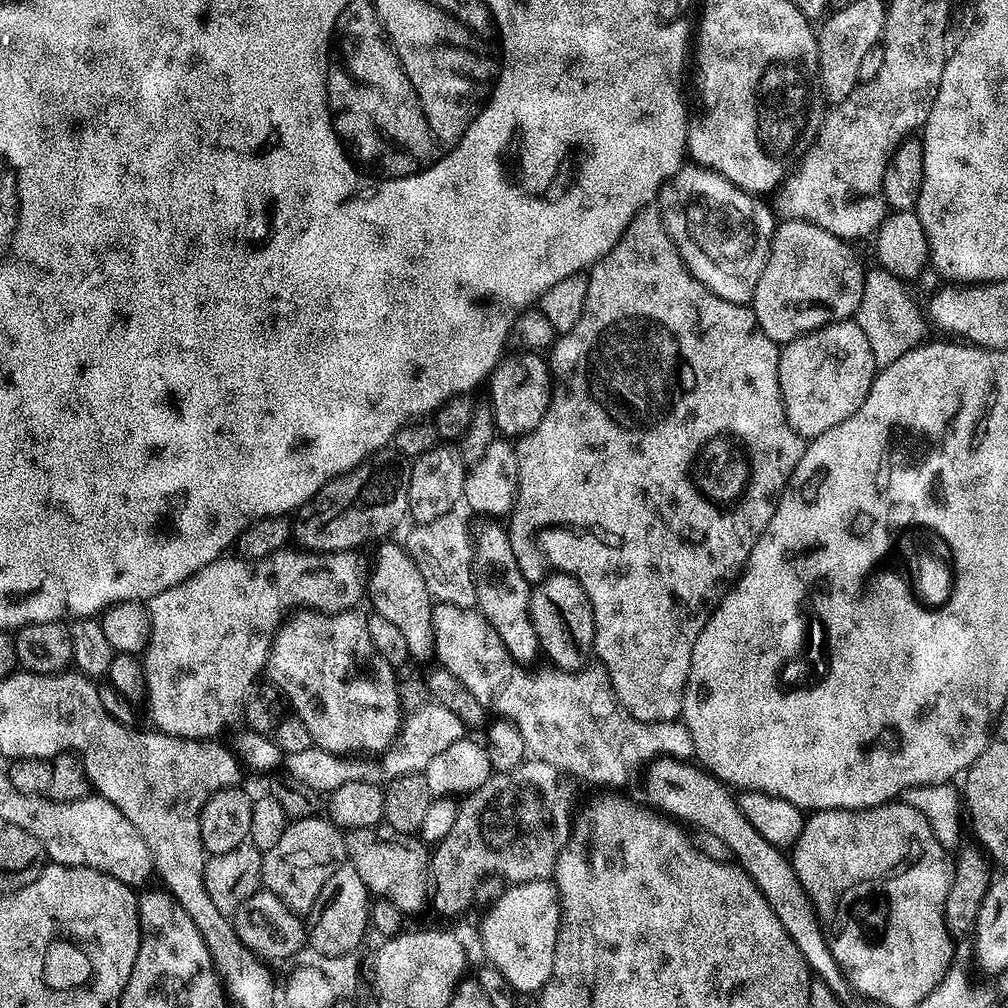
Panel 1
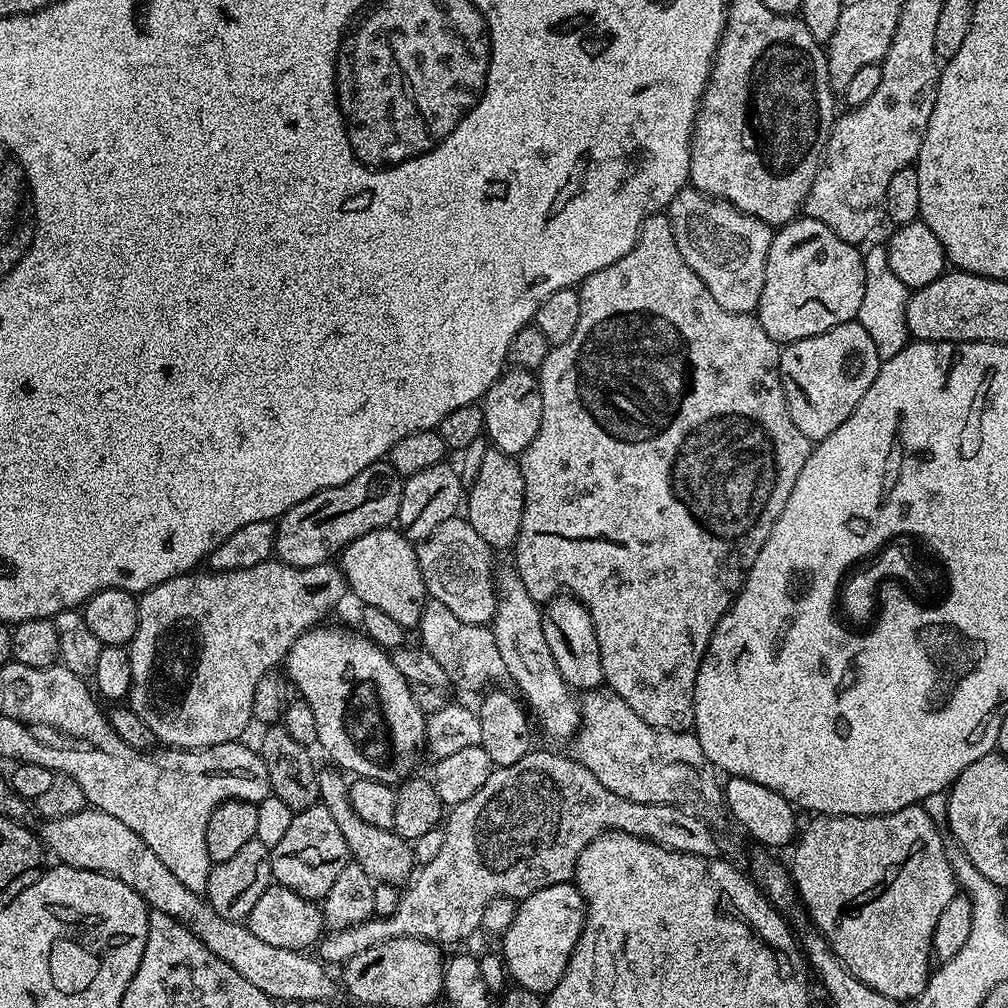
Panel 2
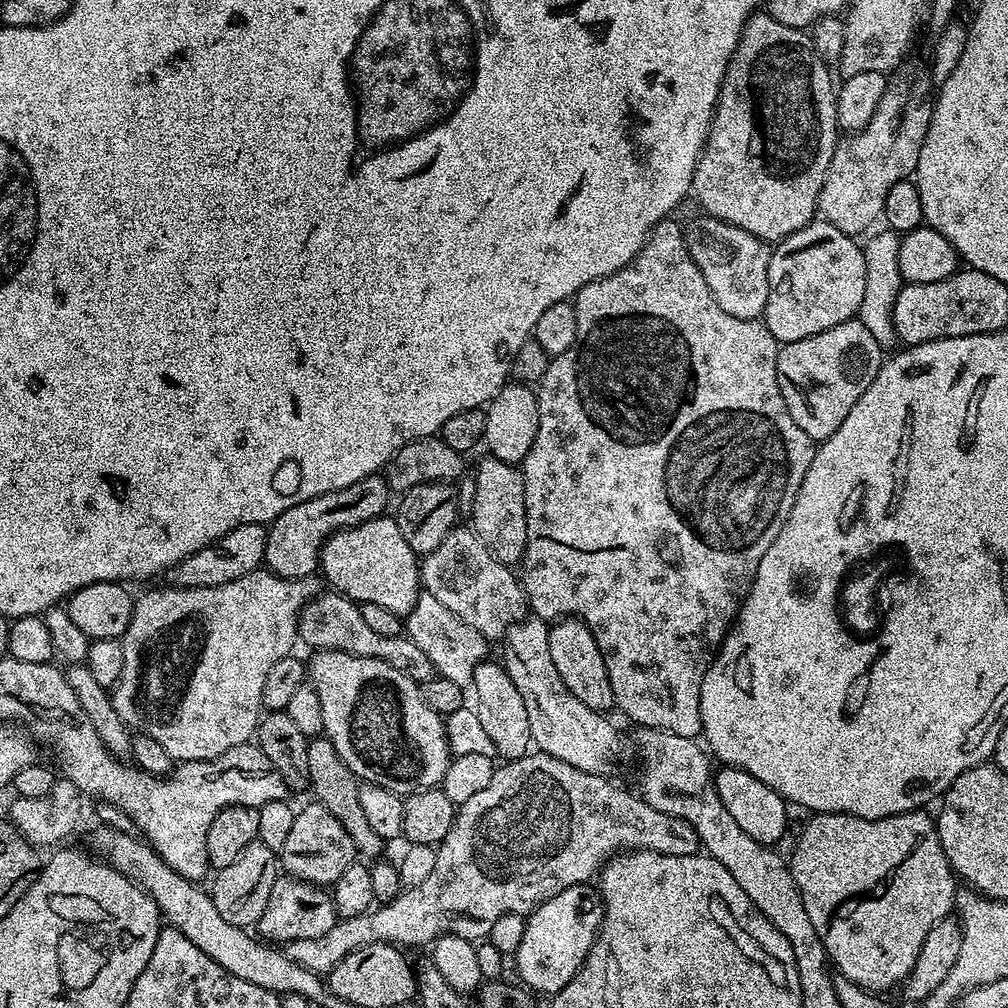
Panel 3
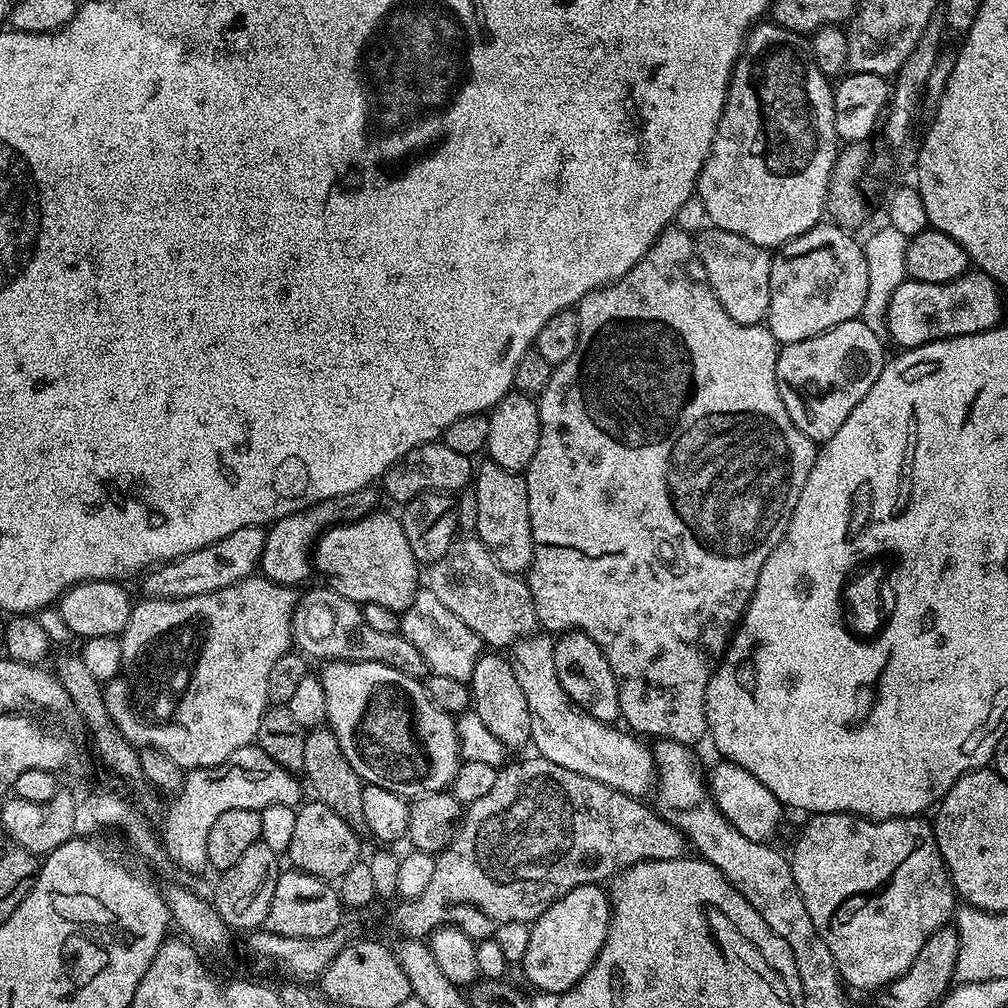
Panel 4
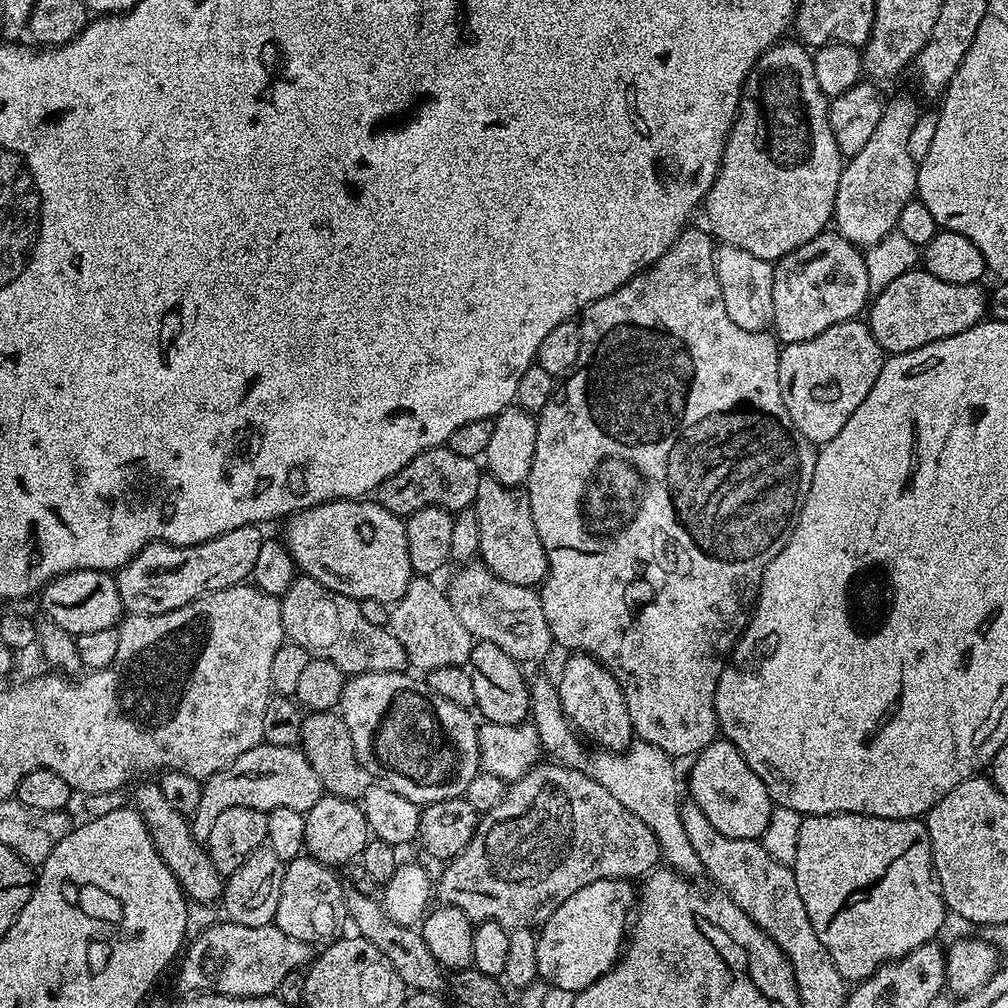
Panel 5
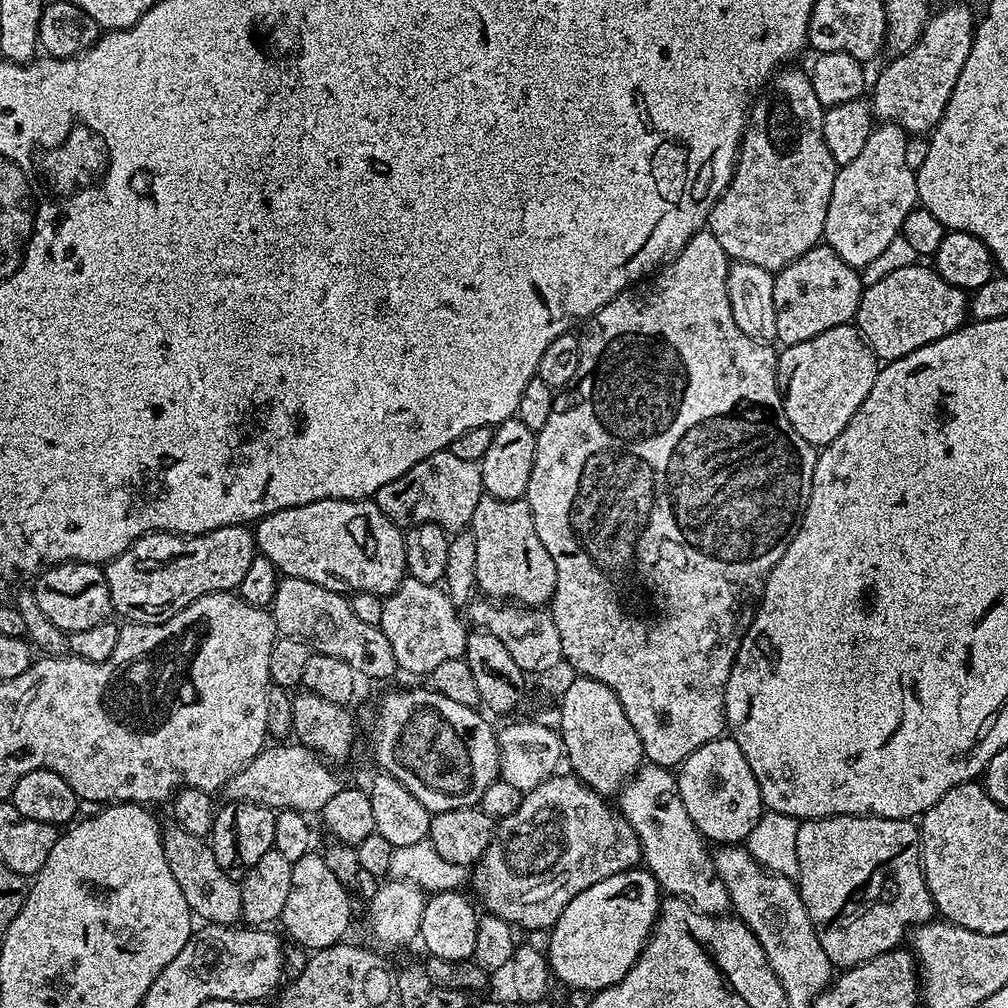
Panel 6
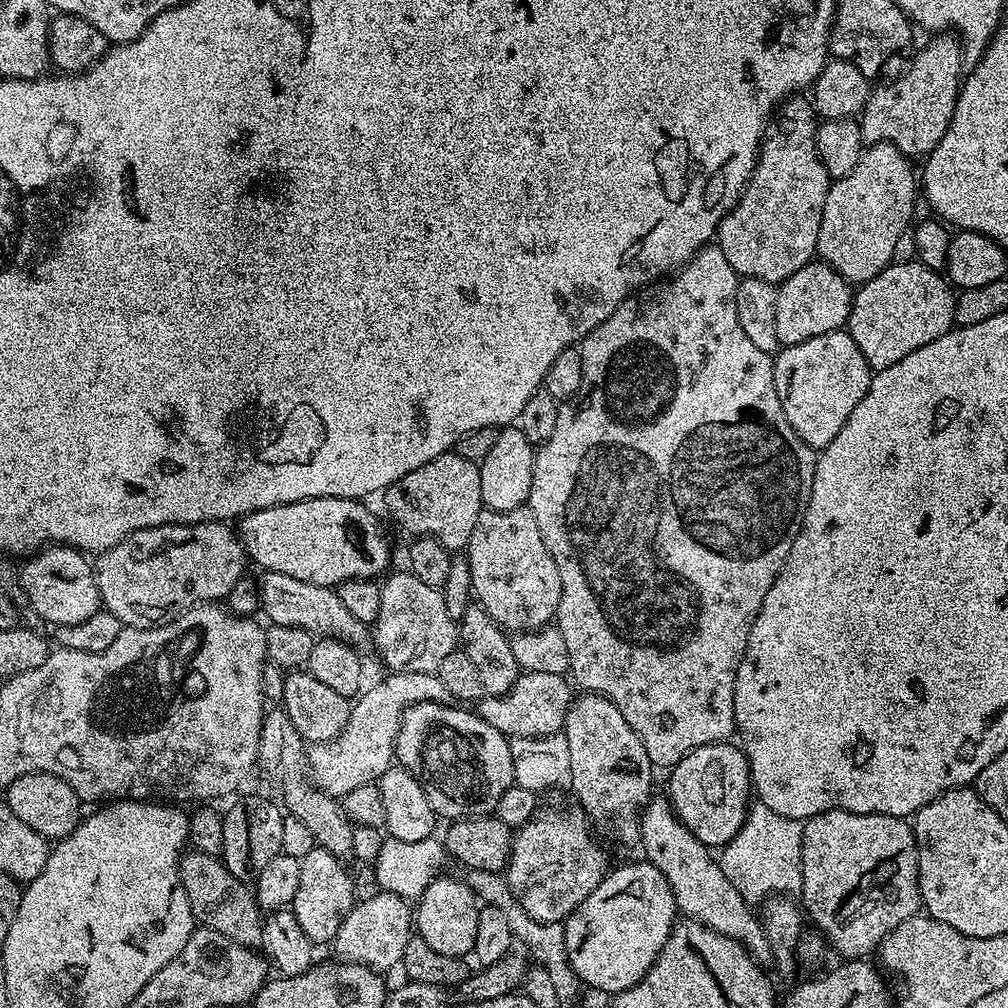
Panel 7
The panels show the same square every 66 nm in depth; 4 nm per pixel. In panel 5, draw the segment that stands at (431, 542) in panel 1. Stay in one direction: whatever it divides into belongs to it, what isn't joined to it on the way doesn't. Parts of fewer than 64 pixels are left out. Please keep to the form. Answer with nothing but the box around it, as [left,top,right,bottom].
[446,562,554,662]

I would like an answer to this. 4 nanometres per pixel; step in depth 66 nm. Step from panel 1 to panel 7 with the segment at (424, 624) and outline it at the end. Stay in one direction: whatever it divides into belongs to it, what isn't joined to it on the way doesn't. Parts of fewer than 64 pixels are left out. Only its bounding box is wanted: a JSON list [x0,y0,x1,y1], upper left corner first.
[238,496,392,588]

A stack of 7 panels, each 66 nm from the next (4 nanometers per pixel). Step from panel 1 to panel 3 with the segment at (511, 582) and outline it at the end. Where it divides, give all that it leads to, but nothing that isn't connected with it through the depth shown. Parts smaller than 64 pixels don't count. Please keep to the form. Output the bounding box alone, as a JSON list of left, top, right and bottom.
[502,618,624,774]

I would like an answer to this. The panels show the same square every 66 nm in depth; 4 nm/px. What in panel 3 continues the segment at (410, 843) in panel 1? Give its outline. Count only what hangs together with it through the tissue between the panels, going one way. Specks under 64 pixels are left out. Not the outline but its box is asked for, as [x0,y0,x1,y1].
[306,738,386,857]

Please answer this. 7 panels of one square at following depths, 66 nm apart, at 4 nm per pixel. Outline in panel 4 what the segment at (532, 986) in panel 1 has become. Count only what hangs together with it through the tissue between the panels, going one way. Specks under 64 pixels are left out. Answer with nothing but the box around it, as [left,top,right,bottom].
[524,884,612,994]

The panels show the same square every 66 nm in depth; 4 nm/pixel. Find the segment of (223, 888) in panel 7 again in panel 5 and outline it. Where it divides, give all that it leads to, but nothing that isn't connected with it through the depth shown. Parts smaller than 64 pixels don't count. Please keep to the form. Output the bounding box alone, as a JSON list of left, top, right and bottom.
[132,784,223,902]

